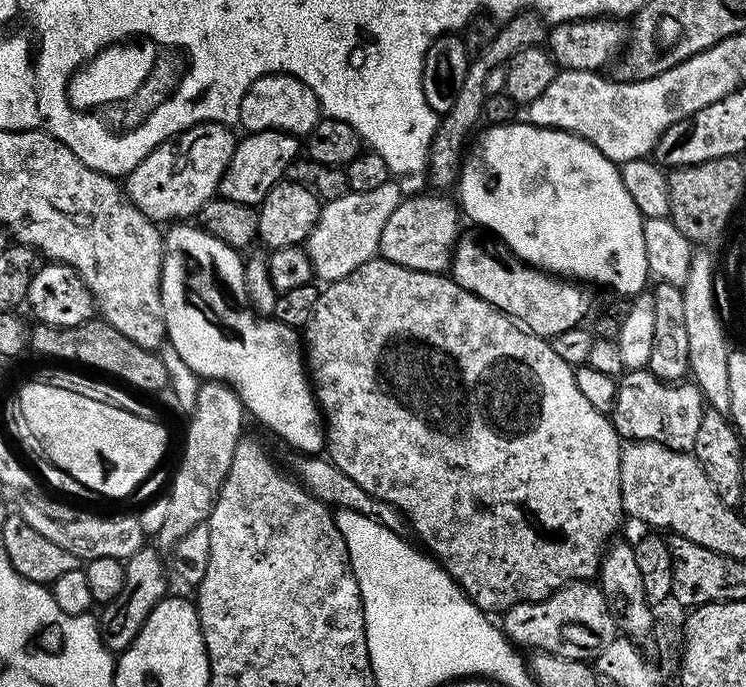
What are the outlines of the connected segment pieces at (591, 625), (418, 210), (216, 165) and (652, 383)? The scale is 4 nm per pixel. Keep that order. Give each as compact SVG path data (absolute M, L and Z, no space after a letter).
M573 580L572 583L556 589L544 600L531 600L529 604L515 604L503 613L502 631L517 649L533 648L536 652L561 652L566 660L595 661L599 653L606 649L618 636L616 619L610 610L599 583Z
M427 190L421 196L405 195L400 204L395 207L394 212L386 221L382 229L378 256L381 260L389 260L398 266L406 266L406 270L418 270L419 272L447 273L452 267L452 255L456 249L456 242L462 235L460 220L462 212L457 201L441 194L436 190Z
M196 124L192 128L187 128L179 136L162 142L134 170L129 172L123 181L122 188L126 193L128 201L136 207L147 220L161 222L184 222L195 217L199 210L208 200L215 197L220 191L220 179L230 166L230 158L236 149L238 139L237 133L232 133L233 129L227 124Z
M647 366L625 371L616 385L610 419L625 441L653 440L670 450L694 453L694 442L706 407L700 387L694 382L673 382L653 374Z

